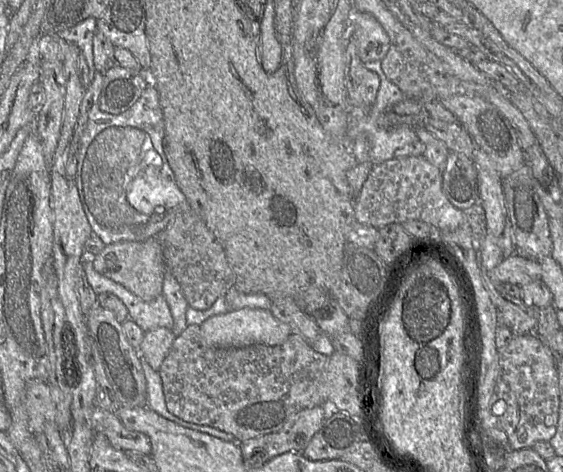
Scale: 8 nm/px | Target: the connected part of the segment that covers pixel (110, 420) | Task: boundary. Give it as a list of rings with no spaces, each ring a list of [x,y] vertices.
[[[94,408],[91,426],[95,433],[104,434],[112,446],[150,455],[151,443],[147,435],[124,427],[115,413]]]

